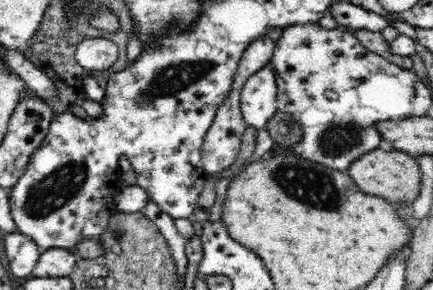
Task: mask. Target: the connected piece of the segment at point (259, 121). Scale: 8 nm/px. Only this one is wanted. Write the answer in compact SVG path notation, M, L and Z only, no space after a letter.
M270 63L252 74L240 91L240 109L244 123L264 129L277 112L276 74Z

